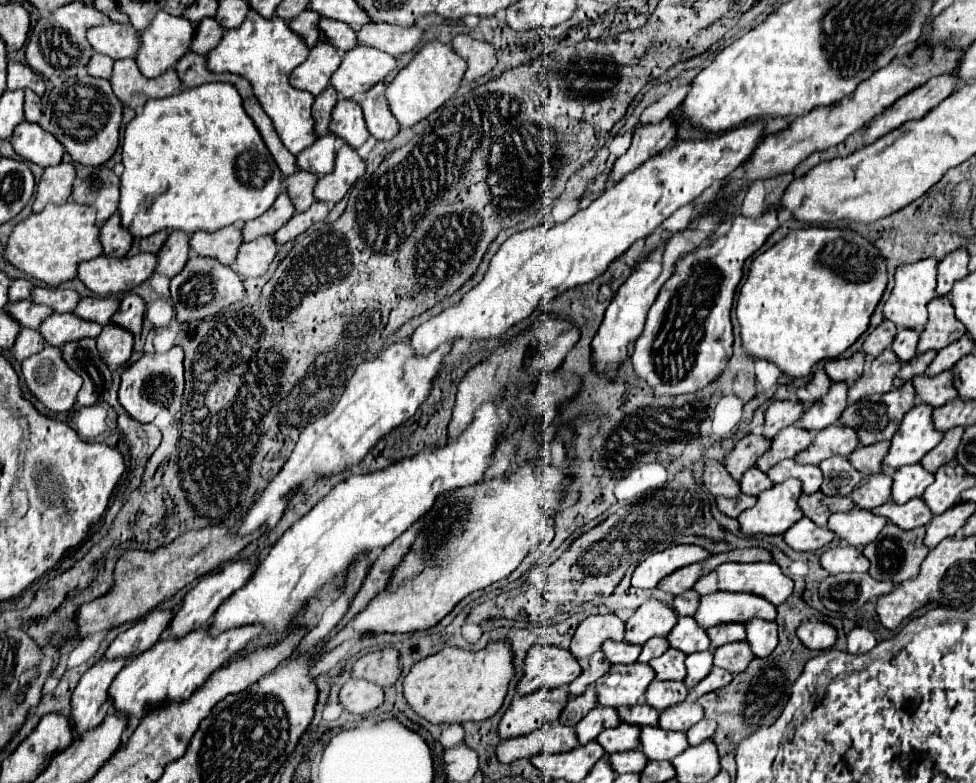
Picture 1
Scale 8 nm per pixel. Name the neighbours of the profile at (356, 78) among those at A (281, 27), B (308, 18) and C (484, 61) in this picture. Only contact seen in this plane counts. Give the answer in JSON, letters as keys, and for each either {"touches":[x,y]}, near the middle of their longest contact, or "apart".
{"A":"apart","B":"apart","C":"apart"}

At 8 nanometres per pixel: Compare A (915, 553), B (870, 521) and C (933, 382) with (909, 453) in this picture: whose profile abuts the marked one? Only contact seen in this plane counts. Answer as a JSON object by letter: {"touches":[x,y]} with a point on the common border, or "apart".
{"A":"apart","B":"apart","C":{"touches":[926,403]}}

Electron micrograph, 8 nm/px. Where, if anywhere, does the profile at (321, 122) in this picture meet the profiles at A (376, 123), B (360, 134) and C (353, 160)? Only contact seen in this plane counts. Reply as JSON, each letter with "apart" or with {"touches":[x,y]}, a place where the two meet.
{"A":"apart","B":{"touches":[331,114]},"C":"apart"}

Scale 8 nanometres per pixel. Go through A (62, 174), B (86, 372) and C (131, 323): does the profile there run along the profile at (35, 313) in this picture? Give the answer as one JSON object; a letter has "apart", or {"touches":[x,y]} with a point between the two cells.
{"A":"apart","B":"apart","C":"apart"}

